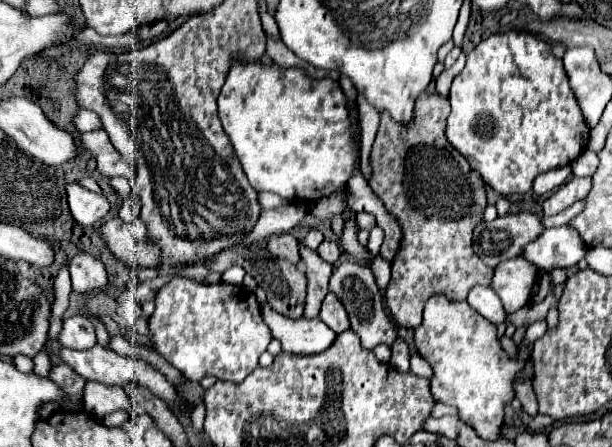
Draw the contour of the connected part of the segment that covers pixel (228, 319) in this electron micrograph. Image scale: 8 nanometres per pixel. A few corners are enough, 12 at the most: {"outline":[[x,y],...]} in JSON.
{"outline":[[177,274],[147,338],[187,380],[237,384],[271,342],[255,294]]}

